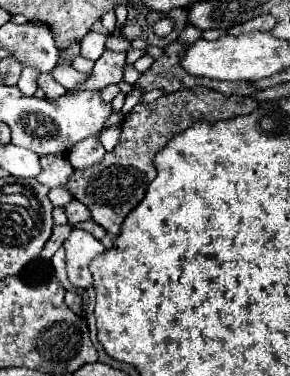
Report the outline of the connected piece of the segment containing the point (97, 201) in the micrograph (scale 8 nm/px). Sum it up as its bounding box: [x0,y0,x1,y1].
[66,86,258,236]

